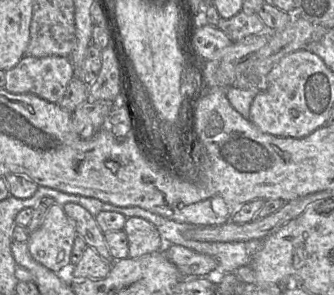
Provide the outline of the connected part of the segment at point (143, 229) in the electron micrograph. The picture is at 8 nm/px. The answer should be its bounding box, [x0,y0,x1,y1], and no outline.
[123,217,165,258]

